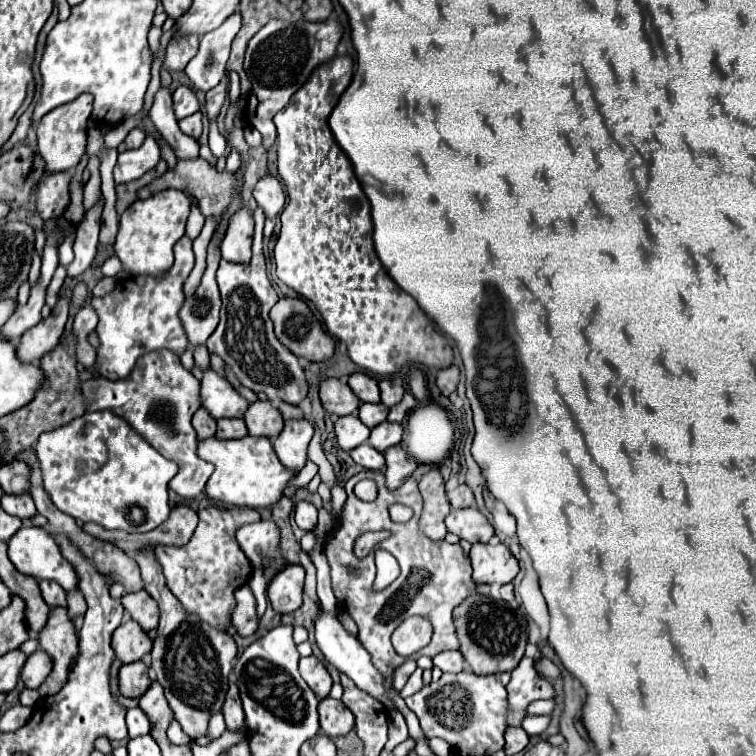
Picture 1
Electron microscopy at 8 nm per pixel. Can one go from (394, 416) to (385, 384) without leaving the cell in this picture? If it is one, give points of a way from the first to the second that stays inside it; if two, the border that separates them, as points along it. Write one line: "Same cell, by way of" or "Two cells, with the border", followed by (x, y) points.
Two cells, with the border (390, 409), (393, 406), (395, 406), (395, 404), (401, 402), (407, 390)

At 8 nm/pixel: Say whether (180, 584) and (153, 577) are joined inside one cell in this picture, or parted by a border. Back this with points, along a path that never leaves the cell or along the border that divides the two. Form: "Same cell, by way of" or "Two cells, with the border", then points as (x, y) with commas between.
Two cells, with the border (155, 550), (156, 559), (162, 566), (162, 571), (164, 571), (167, 586), (187, 611)

